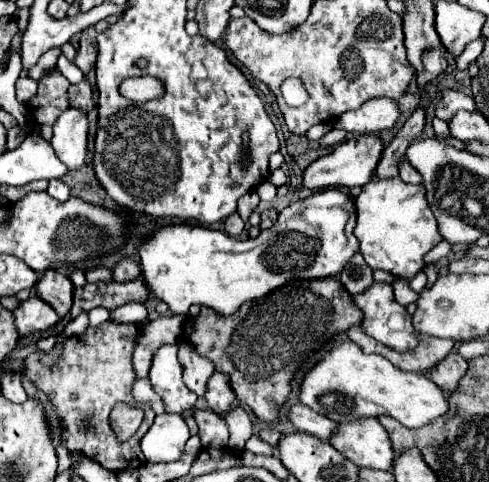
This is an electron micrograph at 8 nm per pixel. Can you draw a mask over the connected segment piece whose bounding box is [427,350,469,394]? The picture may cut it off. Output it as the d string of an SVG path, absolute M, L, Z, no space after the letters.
M451 350L449 356L447 356L447 360L443 360L443 364L439 364L439 368L435 368L435 372L429 372L427 376L429 376L443 392L451 394L451 392L455 392L455 390L459 388L459 380L465 376L467 368L469 368L469 366L467 366L467 360L465 360L459 352Z

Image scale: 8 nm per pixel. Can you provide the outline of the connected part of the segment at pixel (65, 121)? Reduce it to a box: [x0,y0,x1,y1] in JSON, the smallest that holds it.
[51,108,87,170]

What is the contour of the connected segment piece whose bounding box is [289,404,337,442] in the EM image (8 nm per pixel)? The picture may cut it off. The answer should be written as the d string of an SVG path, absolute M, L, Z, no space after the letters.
M299 404L299 406L293 406L289 410L289 420L305 434L311 434L311 436L317 436L319 440L323 442L329 442L333 436L335 436L335 430L337 430L337 424L333 420L329 420L327 416L321 416L317 412L313 412L311 408Z

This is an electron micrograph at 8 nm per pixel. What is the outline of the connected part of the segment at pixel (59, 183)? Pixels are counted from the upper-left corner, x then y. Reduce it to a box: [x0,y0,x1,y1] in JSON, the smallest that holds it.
[47,180,71,200]

